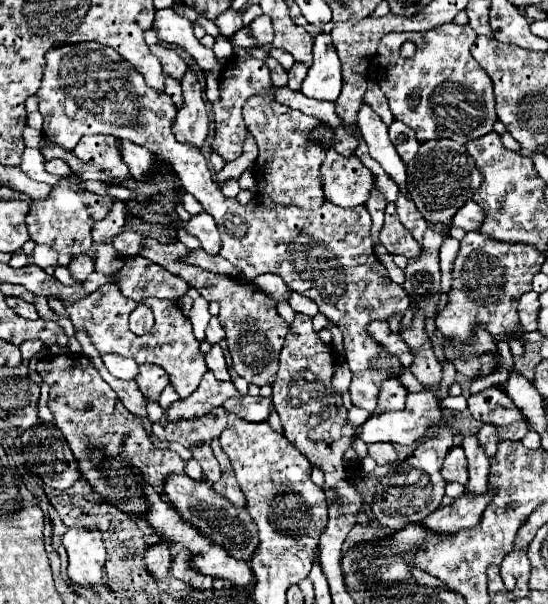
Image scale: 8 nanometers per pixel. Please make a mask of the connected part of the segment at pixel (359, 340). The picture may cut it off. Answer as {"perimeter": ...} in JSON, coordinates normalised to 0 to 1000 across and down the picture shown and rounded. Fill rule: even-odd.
{"perimeter":[[[137,71],[137,75],[100,78],[97,84],[82,91],[82,98],[86,98],[86,111],[78,121],[75,147],[68,151],[71,187],[78,190],[78,224],[89,233],[130,250],[151,224],[192,220],[192,224],[235,230],[286,253],[294,263],[305,263],[312,276],[319,280],[323,293],[330,296],[334,313],[349,320],[370,339],[370,346],[396,366],[396,376],[407,396],[407,409],[400,419],[403,425],[425,435],[447,462],[465,462],[469,455],[480,455],[480,452],[509,455],[531,482],[542,482],[571,495],[582,505],[582,515],[597,522],[600,531],[608,531],[622,545],[626,568],[630,568],[630,598],[644,618],[644,631],[637,641],[644,671],[662,674],[677,684],[688,674],[688,654],[692,654],[695,634],[703,627],[724,624],[724,618],[732,614],[732,601],[724,591],[710,588],[699,575],[692,575],[681,561],[673,561],[666,541],[681,528],[706,531],[710,522],[717,518],[739,518],[746,512],[746,492],[732,472],[710,462],[703,439],[681,419],[681,399],[673,392],[677,363],[666,343],[651,339],[651,343],[630,346],[630,343],[615,343],[593,333],[578,349],[557,349],[549,343],[505,339],[491,326],[473,323],[473,320],[462,323],[462,329],[451,339],[440,339],[432,329],[411,326],[403,320],[400,306],[389,300],[381,270],[370,260],[370,253],[359,243],[327,237],[316,227],[312,207],[319,200],[323,180],[312,161],[301,154],[283,154],[276,144],[268,144],[257,121],[250,121],[232,101],[224,101],[210,81],[199,81],[177,71]]]}

